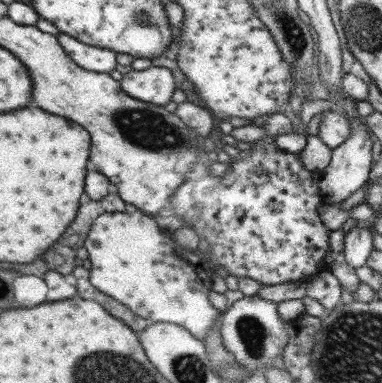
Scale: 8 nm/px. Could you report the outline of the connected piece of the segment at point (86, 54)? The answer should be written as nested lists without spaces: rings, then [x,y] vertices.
[[[59,32],[57,35],[57,41],[72,58],[72,61],[82,69],[110,74],[118,65],[116,61],[117,53],[111,49],[94,47],[92,45],[86,46],[84,43],[77,41],[75,37],[70,37],[62,32]]]

